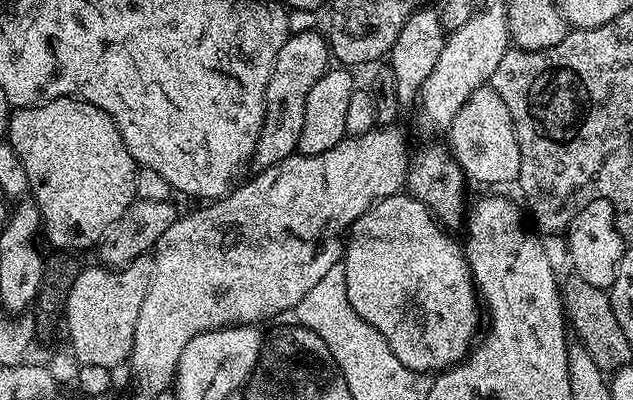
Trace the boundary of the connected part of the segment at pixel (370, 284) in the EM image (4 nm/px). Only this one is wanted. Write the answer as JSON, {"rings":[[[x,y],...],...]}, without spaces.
{"rings":[[[397,194],[390,198],[382,198],[373,208],[366,210],[366,214],[362,214],[362,218],[353,222],[352,227],[346,233],[346,243],[342,253],[342,263],[346,274],[346,298],[350,302],[350,306],[363,320],[369,320],[378,330],[378,334],[384,336],[390,350],[394,350],[394,358],[398,358],[398,362],[402,362],[402,366],[425,374],[439,374],[445,368],[459,364],[468,355],[482,328],[482,304],[478,299],[476,285],[472,283],[472,271],[468,268],[464,249],[457,241],[455,244],[447,235],[451,236],[441,227],[432,211],[425,204],[418,202],[411,194]]]}

